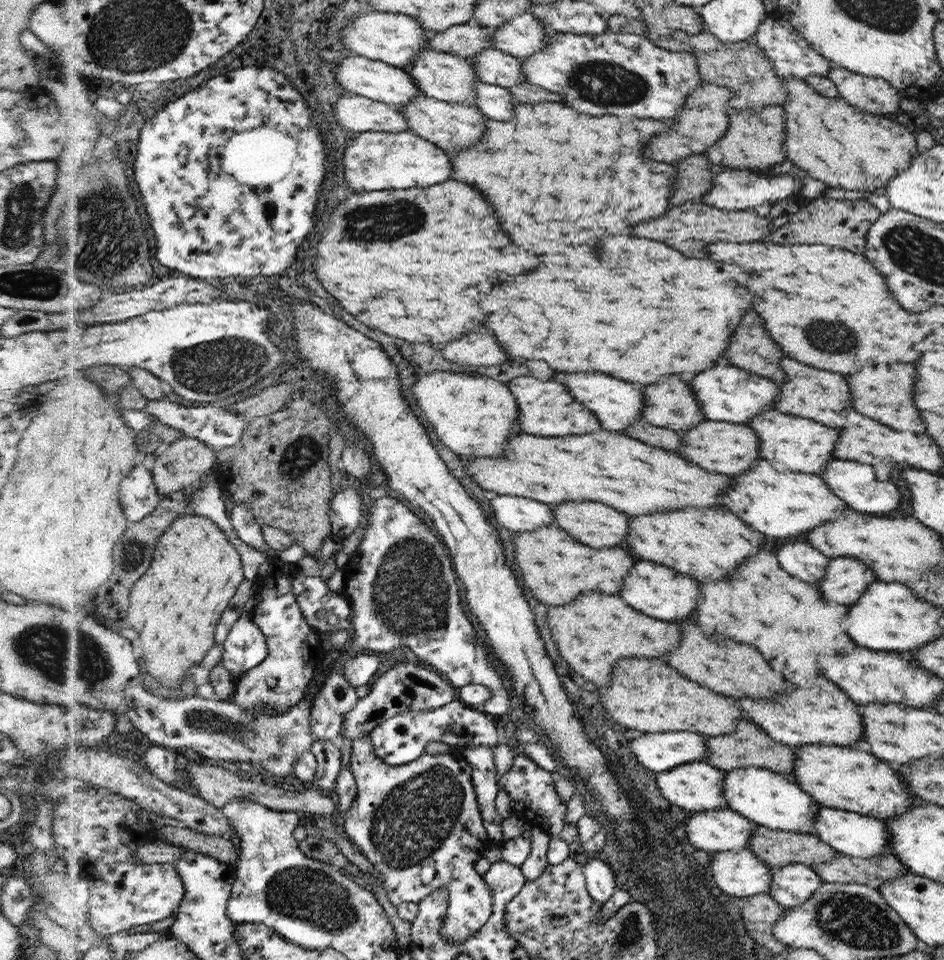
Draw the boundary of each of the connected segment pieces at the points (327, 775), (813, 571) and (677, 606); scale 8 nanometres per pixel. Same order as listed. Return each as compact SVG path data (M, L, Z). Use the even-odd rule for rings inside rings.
M315 741L315 755L318 763L314 787L325 790L331 797L336 798L335 782L339 777L340 749L331 741Z
M804 542L782 546L776 553L784 571L802 582L818 584L827 574L831 559Z
M637 560L634 568L628 573L628 578L624 578L623 588L618 596L624 598L628 606L652 618L661 621L687 620L688 616L699 606L700 588L694 578L681 574L671 567Z

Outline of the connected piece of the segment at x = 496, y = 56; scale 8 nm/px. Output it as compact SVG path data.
M486 48L478 57L471 57L479 82L502 86L514 90L520 83L524 83L522 74L522 59L514 58L496 48Z

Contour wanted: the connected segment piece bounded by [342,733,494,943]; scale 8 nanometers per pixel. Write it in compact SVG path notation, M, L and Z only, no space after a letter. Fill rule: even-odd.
M364 733L353 740L350 766L357 784L356 798L354 798L352 806L345 812L342 821L345 825L346 834L350 838L349 840L356 843L358 850L374 865L377 873L383 876L383 887L387 892L390 902L394 905L402 902L418 903L441 886L447 888L449 892L449 907L447 908L446 919L443 922L443 926L441 926L441 937L447 943L463 943L467 941L483 928L491 916L491 910L494 908L494 897L491 894L490 887L485 880L482 880L482 876L474 870L476 860L490 846L490 840L488 840L489 836L486 834L486 820L483 818L482 806L479 804L478 795L475 793L475 783L471 777L470 765L465 760L462 760L462 758L455 758L449 753L430 755L424 752L416 760L400 766L390 766L387 762L376 756L372 746L371 734Z

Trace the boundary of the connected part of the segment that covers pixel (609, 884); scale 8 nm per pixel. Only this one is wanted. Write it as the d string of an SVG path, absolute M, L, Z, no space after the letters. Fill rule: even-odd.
M587 856L585 866L590 895L597 903L604 904L615 893L614 873L596 856Z

